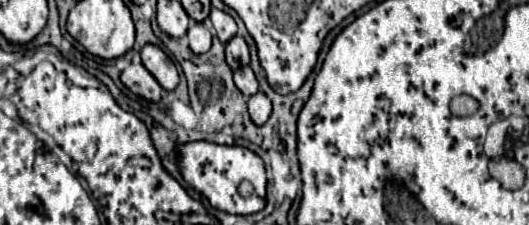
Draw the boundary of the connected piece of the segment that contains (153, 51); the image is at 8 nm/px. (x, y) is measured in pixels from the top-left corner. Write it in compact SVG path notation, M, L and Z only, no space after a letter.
M145 45L141 49L141 59L143 59L145 69L157 79L157 83L165 91L173 91L177 87L177 83L179 83L177 67L157 45Z

